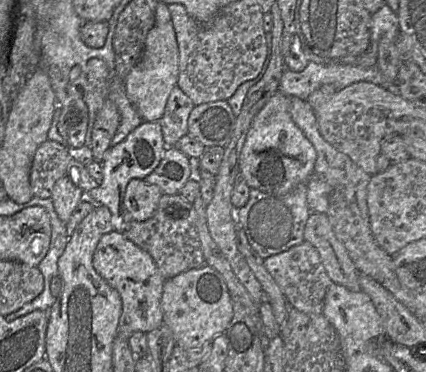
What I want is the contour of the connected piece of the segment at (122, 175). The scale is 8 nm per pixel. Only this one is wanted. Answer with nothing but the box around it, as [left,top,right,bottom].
[85,121,166,233]

